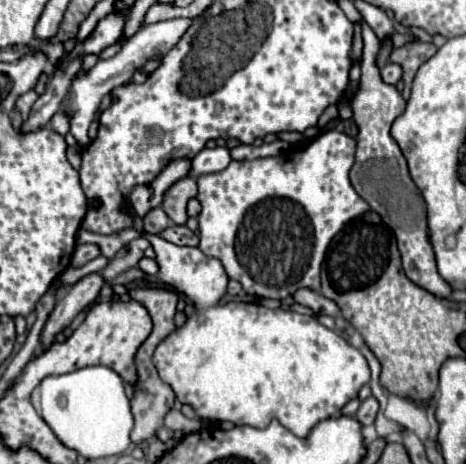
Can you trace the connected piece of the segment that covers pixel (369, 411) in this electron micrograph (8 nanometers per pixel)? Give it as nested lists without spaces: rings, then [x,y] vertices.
[[[369,397],[369,399],[365,399],[365,401],[361,403],[361,407],[359,407],[355,419],[357,419],[363,427],[365,427],[365,425],[373,425],[377,411],[379,411],[379,403],[377,403],[377,399],[375,399],[375,397]]]

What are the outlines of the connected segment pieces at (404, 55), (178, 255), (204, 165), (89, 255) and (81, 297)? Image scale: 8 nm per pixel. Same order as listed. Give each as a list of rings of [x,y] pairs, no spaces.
[[[409,41],[405,43],[403,47],[397,47],[393,49],[391,53],[391,61],[393,63],[399,63],[403,67],[403,81],[405,81],[405,89],[403,89],[403,97],[407,99],[409,97],[409,91],[411,91],[411,83],[413,83],[413,77],[417,73],[417,69],[429,59],[433,57],[437,51],[437,47],[431,43],[421,43],[421,41]]]
[[[147,235],[147,239],[157,253],[159,279],[195,303],[195,313],[157,345],[153,363],[159,377],[175,391],[177,399],[191,405],[201,419],[267,427],[275,417],[293,435],[305,439],[319,421],[337,417],[343,405],[355,399],[359,389],[369,383],[369,365],[365,357],[339,333],[323,327],[311,315],[287,309],[267,309],[257,303],[219,305],[229,281],[221,261],[207,257],[197,247],[173,245],[159,235]]]
[[[215,147],[215,149],[203,149],[191,159],[191,169],[189,175],[199,177],[207,173],[219,173],[223,171],[231,161],[229,149],[227,147]]]
[[[77,245],[75,247],[75,253],[71,257],[69,267],[83,267],[91,259],[95,259],[97,255],[99,255],[99,247],[97,245]]]
[[[91,273],[85,275],[83,279],[79,279],[77,283],[73,283],[57,301],[55,309],[51,311],[43,331],[41,331],[41,347],[39,353],[43,353],[45,349],[49,349],[49,345],[55,343],[55,337],[71,325],[71,321],[87,307],[91,305],[99,291],[103,287],[103,279],[99,273]]]

